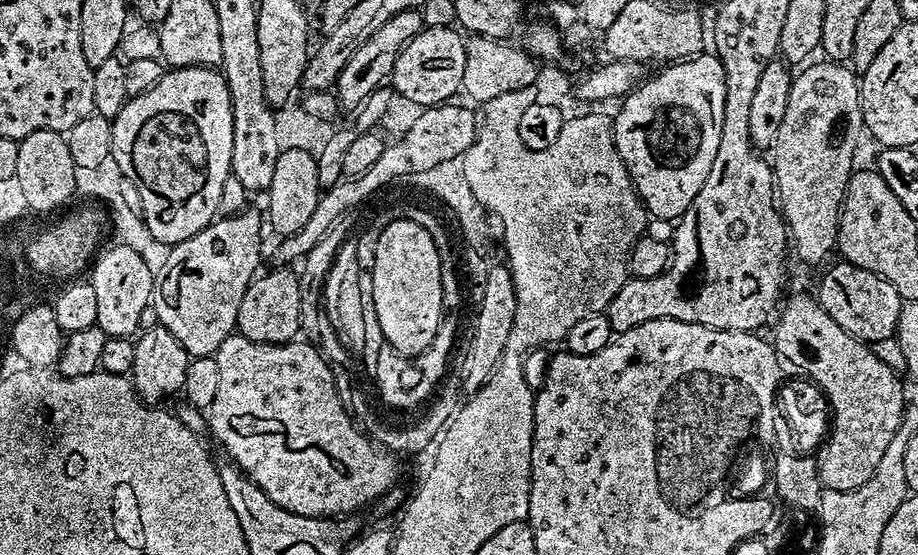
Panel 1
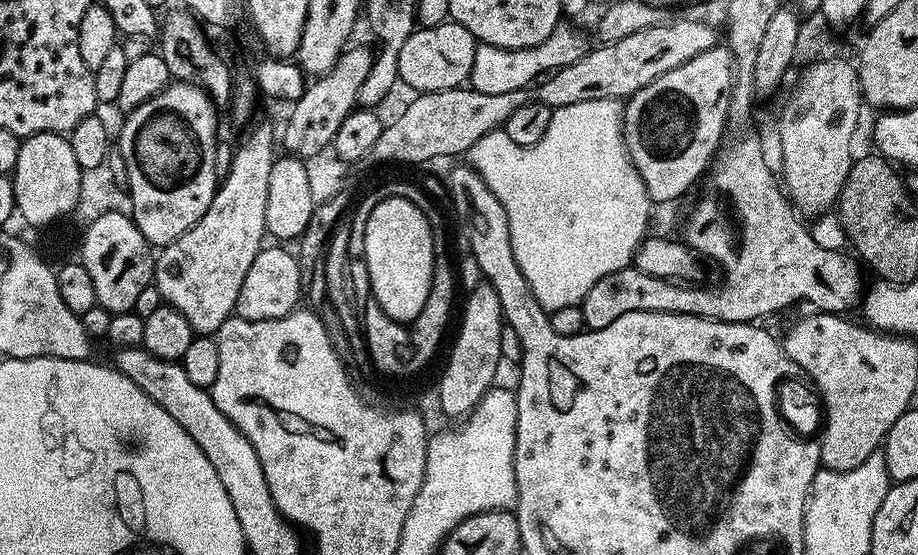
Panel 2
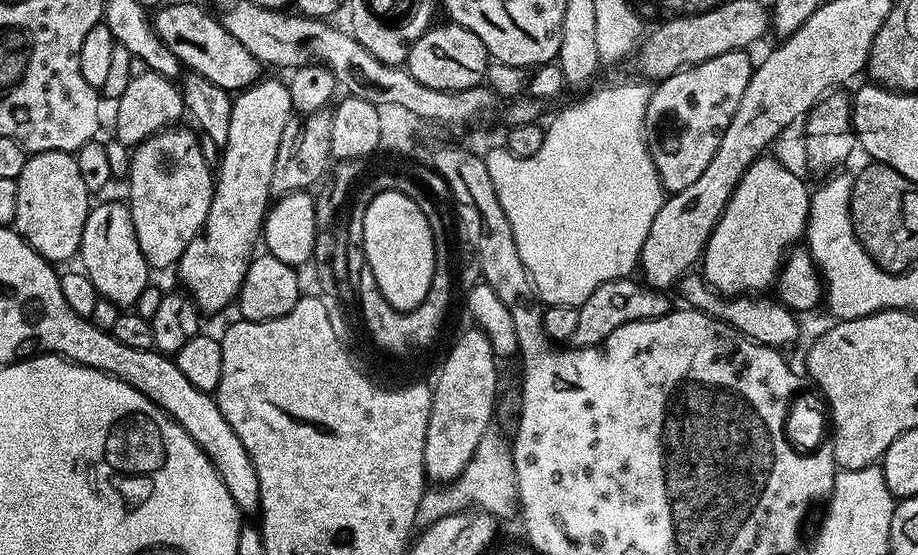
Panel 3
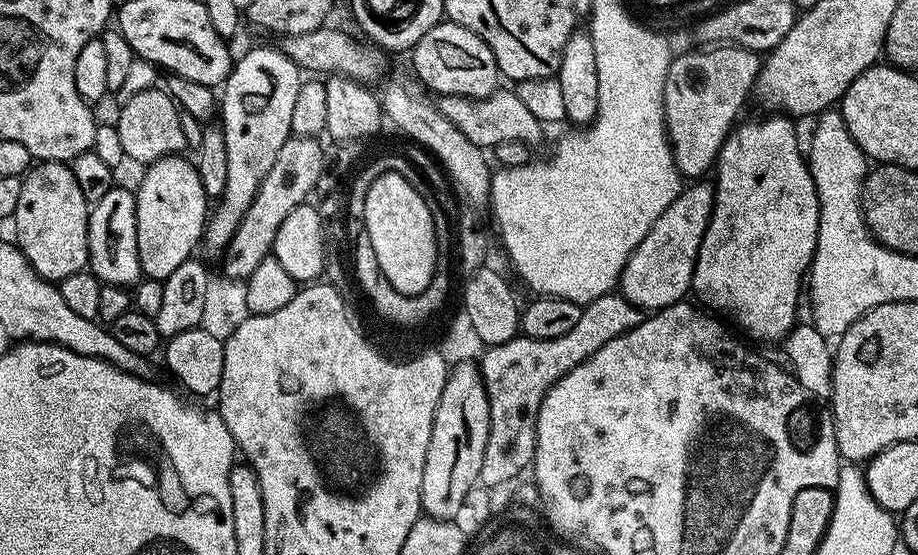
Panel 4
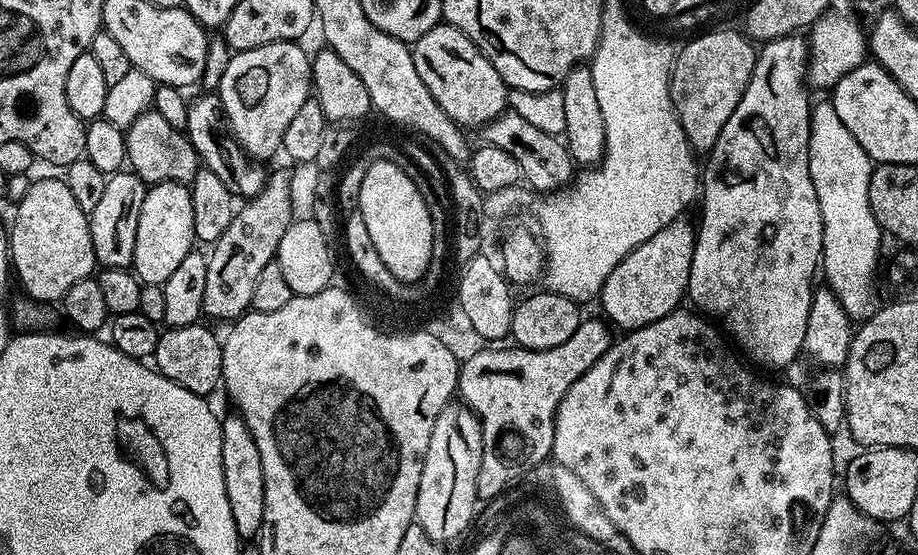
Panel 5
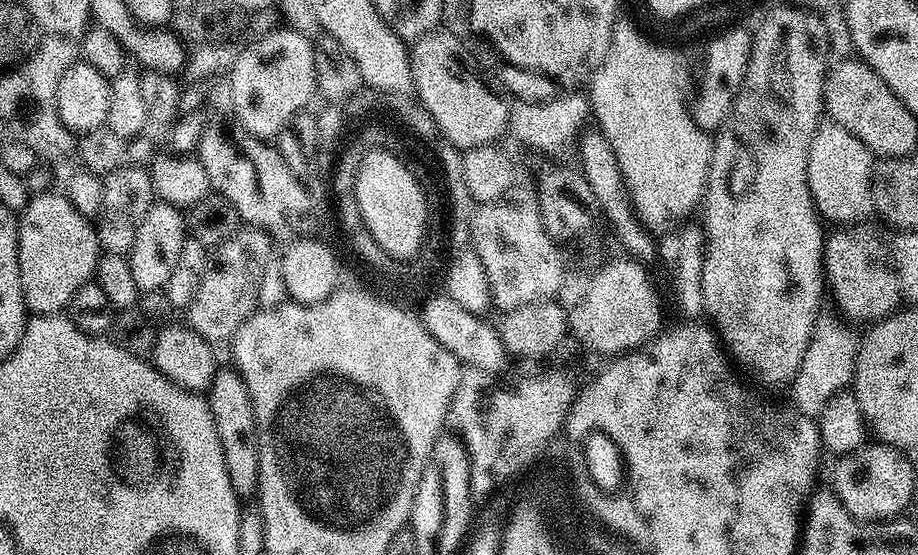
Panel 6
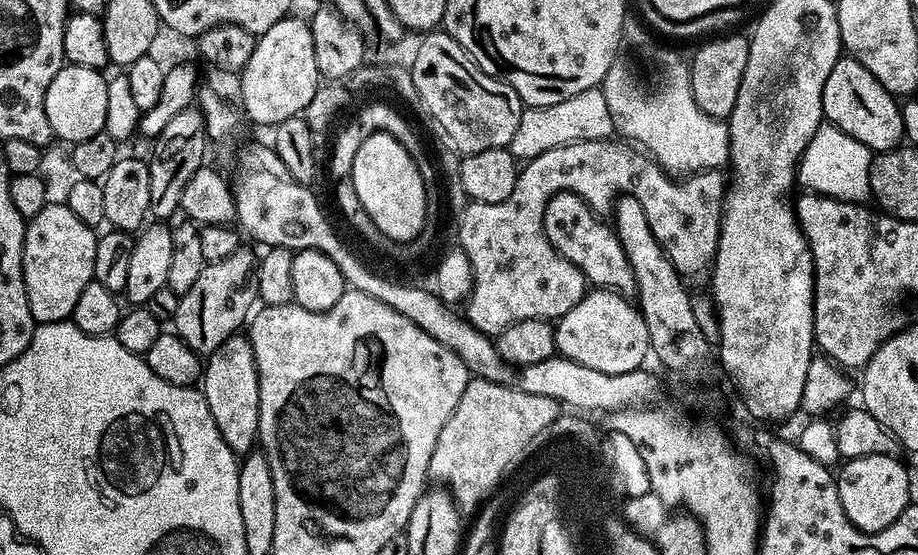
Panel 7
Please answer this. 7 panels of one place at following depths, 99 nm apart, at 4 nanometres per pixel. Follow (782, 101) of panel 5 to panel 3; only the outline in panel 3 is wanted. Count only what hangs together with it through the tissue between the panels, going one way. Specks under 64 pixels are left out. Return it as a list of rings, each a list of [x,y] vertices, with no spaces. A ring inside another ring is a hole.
[[[768,159],[755,160],[742,174],[738,186],[728,199],[728,205],[710,234],[707,246],[704,247],[702,275],[717,292],[726,296],[767,293],[767,288],[777,283],[790,249],[799,245],[796,243],[799,240],[801,243],[806,236],[810,188],[807,188],[786,165]]]

